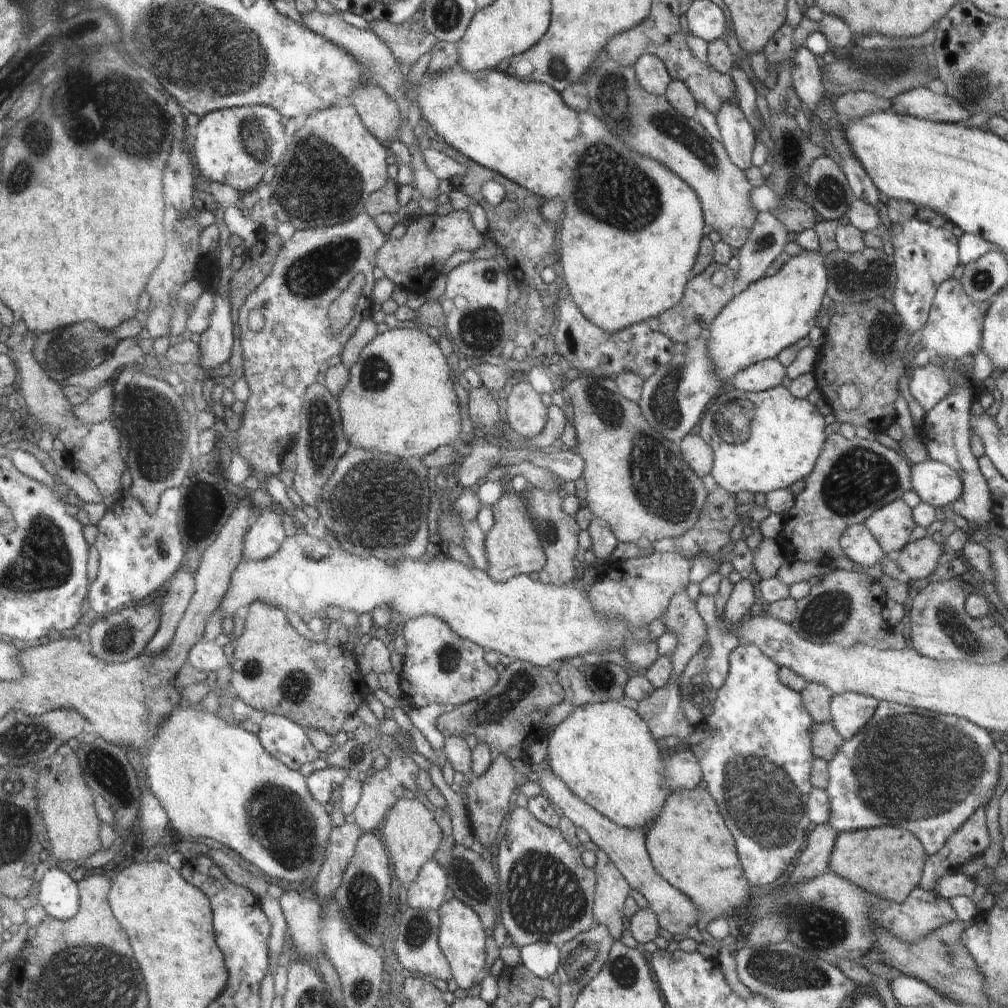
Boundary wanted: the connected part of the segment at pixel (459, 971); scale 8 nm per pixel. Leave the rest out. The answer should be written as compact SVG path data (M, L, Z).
M456 897L440 906L439 915L439 946L443 949L443 953L451 966L452 986L469 990L474 984L478 972L484 968L486 946L484 946L483 922L471 906Z

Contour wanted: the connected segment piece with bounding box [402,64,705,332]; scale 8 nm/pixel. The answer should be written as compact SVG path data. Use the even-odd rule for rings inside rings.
M454 64L450 70L440 72L440 74L424 72L419 86L418 83L412 84L407 82L409 72L410 69L402 70L402 74L404 74L404 90L406 90L406 96L408 96L408 102L415 103L420 108L422 118L436 130L448 146L452 146L452 148L455 148L458 152L461 152L479 165L502 174L502 176L541 196L546 201L550 200L550 198L562 198L566 216L564 216L562 232L560 232L562 234L560 236L559 255L561 273L570 290L570 294L572 294L571 299L588 319L596 323L596 326L608 332L620 332L620 330L624 330L628 326L634 326L638 322L649 321L654 316L658 317L665 310L670 310L679 304L684 296L686 283L693 275L696 257L699 256L698 244L700 244L700 240L703 240L705 219L702 218L702 203L700 202L699 195L696 194L695 190L692 190L691 186L688 186L687 182L684 182L683 178L676 176L674 172L668 170L667 166L662 166L660 162L656 162L652 158L646 158L646 156L634 152L632 148L628 148L592 112L576 112L576 110L572 110L572 107L564 102L563 95L555 87L536 81L526 82L519 77L512 76L508 72L498 70L497 67L472 73L466 72L460 64Z

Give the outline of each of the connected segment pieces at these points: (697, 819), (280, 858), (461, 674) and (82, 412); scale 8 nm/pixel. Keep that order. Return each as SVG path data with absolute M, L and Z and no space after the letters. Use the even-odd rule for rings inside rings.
M696 786L690 790L678 788L668 796L663 810L660 810L658 818L651 824L650 831L646 835L652 866L656 868L656 872L666 882L671 883L682 894L686 894L688 898L692 898L696 902L697 926L700 931L706 930L706 926L711 920L719 918L727 920L730 916L738 914L740 910L744 910L748 906L748 900L750 900L750 884L746 880L747 875L744 874L743 863L738 860L734 836L724 826L716 804L718 803L712 798L711 792L706 786Z
M192 705L189 708L176 706L174 714L164 724L154 748L150 751L148 774L150 774L150 786L158 800L162 802L162 806L166 808L171 820L171 828L175 833L180 833L182 836L196 836L196 838L204 836L204 838L218 840L218 842L222 842L222 844L237 851L242 858L250 860L252 864L260 868L260 872L264 876L276 880L276 882L288 882L288 884L300 882L300 884L304 884L304 882L310 882L316 876L316 872L320 870L320 866L326 858L324 852L328 848L328 838L330 838L333 827L329 808L324 808L320 802L316 802L316 798L312 798L311 791L308 790L307 778L304 778L299 771L284 766L280 759L264 750L258 734L244 731L237 724L230 724L229 720L224 720L217 712L209 712L207 708L201 705Z
M416 616L406 621L403 632L406 640L399 686L404 700L413 708L428 704L459 706L487 693L496 682L499 674L484 660L486 649L468 639L460 638L447 622L438 616Z
M113 381L96 389L86 404L76 405L74 414L88 424L98 424L107 421L110 414L114 413L112 406L114 406Z

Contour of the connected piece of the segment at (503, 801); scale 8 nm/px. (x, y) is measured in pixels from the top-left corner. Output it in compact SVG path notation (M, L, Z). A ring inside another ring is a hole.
M498 754L498 756L492 757L492 764L486 770L486 774L474 778L466 790L463 790L475 841L482 844L484 848L488 848L488 850L496 844L494 838L498 834L498 828L500 828L504 816L510 812L508 806L510 806L510 796L512 796L514 788L516 788L516 770L514 770L512 762L508 760L508 756Z

